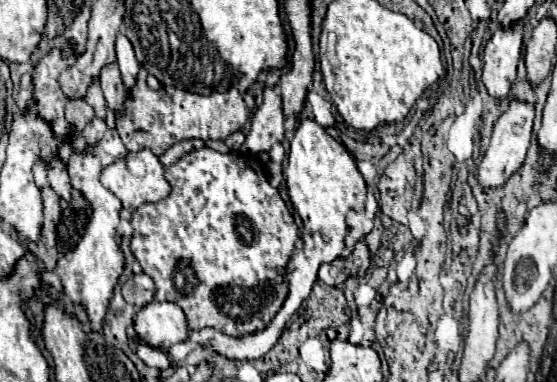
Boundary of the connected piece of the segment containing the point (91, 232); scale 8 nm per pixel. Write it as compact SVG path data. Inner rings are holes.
M108 128L106 136L100 140L100 144L92 146L86 154L78 154L78 152L72 154L70 162L68 162L70 182L90 202L92 218L90 218L90 222L86 226L86 234L82 236L78 246L72 250L72 254L63 254L58 259L56 274L62 280L64 294L70 300L74 300L76 304L82 304L86 308L86 314L90 318L90 328L92 330L102 330L108 304L110 304L110 300L114 296L114 288L118 284L118 278L120 278L120 274L124 270L124 254L122 254L122 250L118 246L118 240L116 240L116 236L118 236L116 226L120 222L122 204L110 190L106 190L102 186L100 172L108 164L124 158L126 154L128 154L128 150L122 144L116 129Z

